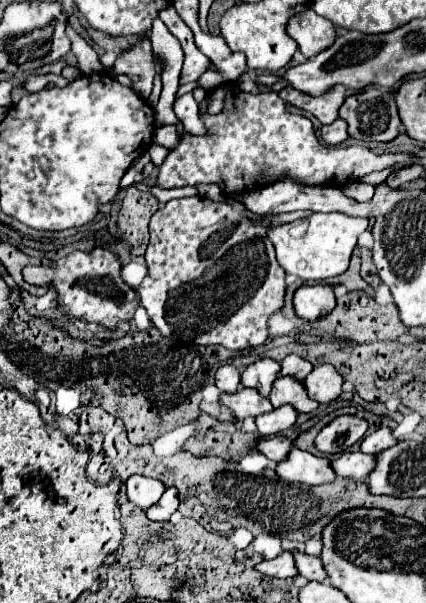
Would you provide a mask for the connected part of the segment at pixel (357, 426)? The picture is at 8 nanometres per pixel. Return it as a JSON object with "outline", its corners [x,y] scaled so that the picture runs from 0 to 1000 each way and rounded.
{"outline":[[[793,690],[770,706],[751,713],[737,736],[761,753],[793,753],[831,740],[864,713],[854,693],[840,690]]]}

